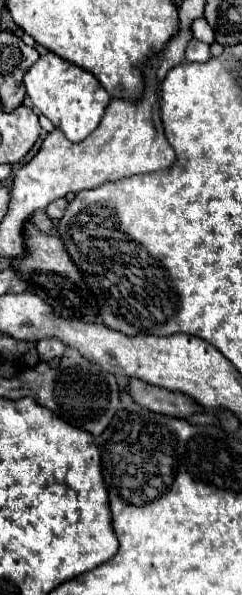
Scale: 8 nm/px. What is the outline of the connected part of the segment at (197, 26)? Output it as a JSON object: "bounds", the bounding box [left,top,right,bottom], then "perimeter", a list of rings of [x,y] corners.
{"bounds":[191,18,213,44],"perimeter":[[[197,18],[197,20],[193,20],[191,30],[193,30],[193,38],[199,38],[201,42],[213,44],[213,30],[209,28],[209,24],[207,24],[205,18]]]}

